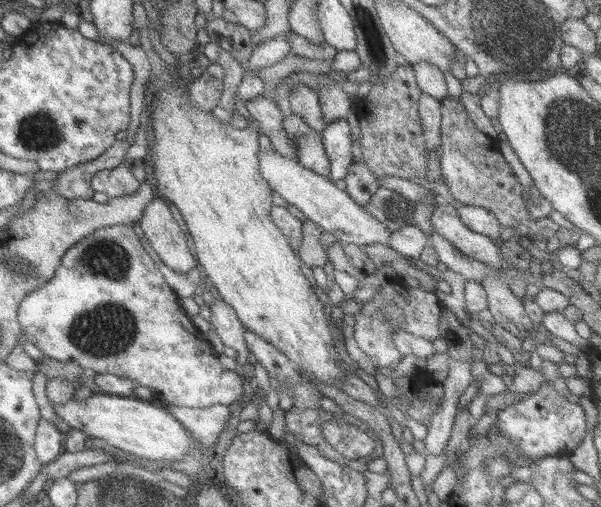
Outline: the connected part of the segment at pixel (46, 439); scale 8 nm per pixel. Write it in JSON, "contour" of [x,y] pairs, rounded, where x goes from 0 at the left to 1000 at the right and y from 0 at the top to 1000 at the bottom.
{"contour":[[[67,826],[55,872],[60,907],[70,917],[93,907],[105,893],[103,874],[105,866],[92,838]]]}

